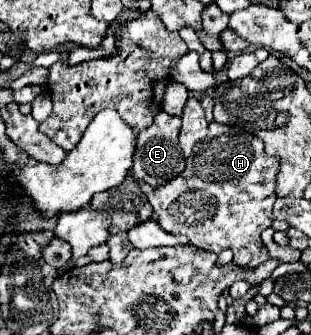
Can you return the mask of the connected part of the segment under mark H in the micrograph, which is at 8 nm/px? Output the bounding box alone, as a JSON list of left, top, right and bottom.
[144,122,280,270]

